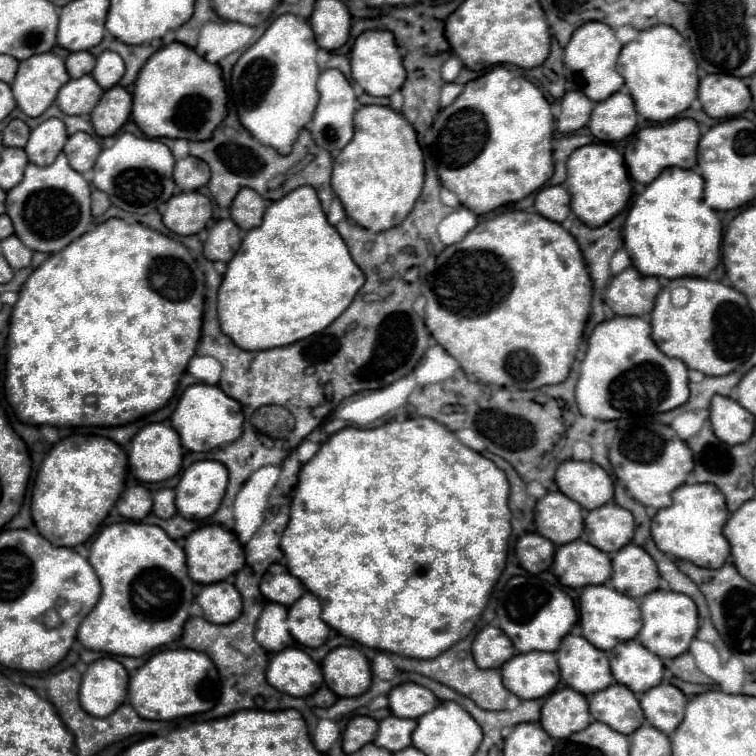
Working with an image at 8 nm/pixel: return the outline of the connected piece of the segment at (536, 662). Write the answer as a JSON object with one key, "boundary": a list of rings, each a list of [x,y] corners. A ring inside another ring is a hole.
{"boundary":[[[551,652],[515,654],[501,666],[501,676],[515,696],[523,700],[545,698],[559,682],[559,666]]]}

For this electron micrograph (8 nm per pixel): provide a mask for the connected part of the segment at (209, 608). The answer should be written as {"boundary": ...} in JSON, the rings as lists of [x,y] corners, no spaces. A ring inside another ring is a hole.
{"boundary":[[[225,580],[203,586],[197,602],[203,608],[203,616],[213,624],[229,624],[241,614],[241,594]]]}

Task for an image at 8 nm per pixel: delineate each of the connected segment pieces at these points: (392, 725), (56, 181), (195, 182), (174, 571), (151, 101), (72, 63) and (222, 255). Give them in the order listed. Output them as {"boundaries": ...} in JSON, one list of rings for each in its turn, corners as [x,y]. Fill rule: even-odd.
{"boundaries":[[[[387,716],[379,722],[379,732],[373,744],[387,748],[389,752],[399,752],[407,746],[411,746],[411,734],[417,726],[417,720]]],[[[63,152],[57,156],[57,160],[51,166],[45,166],[45,168],[29,162],[25,168],[23,180],[7,192],[5,206],[7,206],[7,216],[11,218],[13,228],[15,228],[15,236],[21,238],[21,242],[25,246],[29,246],[31,250],[49,252],[49,254],[63,250],[69,242],[73,242],[75,238],[85,234],[91,224],[91,218],[93,218],[91,216],[91,186],[81,174],[77,174],[77,170],[73,170],[69,166]]],[[[187,156],[183,160],[177,160],[173,178],[175,178],[175,184],[179,190],[191,192],[209,182],[209,166],[195,156]]],[[[117,522],[105,526],[91,544],[89,564],[101,580],[103,594],[97,606],[85,616],[79,626],[77,640],[89,648],[115,656],[143,656],[165,646],[181,636],[183,624],[189,618],[189,606],[193,600],[193,580],[187,574],[185,552],[171,540],[165,530],[143,522]]],[[[171,42],[171,44],[167,44],[167,46],[163,46],[161,50],[157,50],[151,58],[149,58],[149,62],[141,68],[141,74],[137,76],[137,80],[135,82],[135,90],[133,93],[127,89],[127,92],[131,94],[131,114],[129,114],[129,120],[132,121],[149,138],[185,138],[185,140],[205,140],[205,138],[209,138],[211,134],[213,134],[213,128],[215,126],[219,126],[221,124],[221,120],[223,120],[223,112],[227,114],[227,108],[225,108],[225,104],[227,104],[227,94],[225,94],[225,82],[223,82],[223,76],[221,76],[221,68],[217,66],[217,64],[209,64],[205,58],[201,58],[193,48],[189,48],[189,46],[185,46],[185,44],[181,44],[181,42]]],[[[73,52],[73,54],[69,54],[65,66],[67,66],[67,72],[71,78],[81,78],[93,70],[95,56],[91,52]]],[[[217,220],[209,228],[209,238],[205,242],[203,254],[209,260],[229,262],[237,252],[237,246],[241,246],[241,230],[237,224],[233,220]]]]}

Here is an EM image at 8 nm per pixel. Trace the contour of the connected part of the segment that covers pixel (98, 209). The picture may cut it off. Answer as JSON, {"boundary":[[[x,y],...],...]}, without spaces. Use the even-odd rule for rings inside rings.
{"boundary":[[[93,190],[93,216],[101,216],[109,206],[109,196],[101,194],[101,190]]]}

